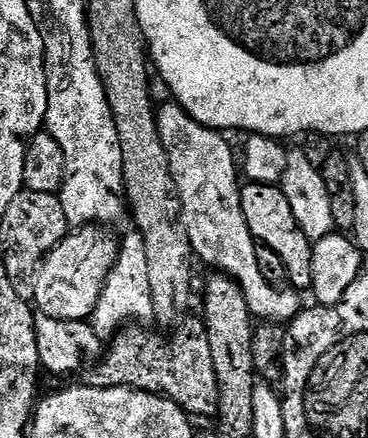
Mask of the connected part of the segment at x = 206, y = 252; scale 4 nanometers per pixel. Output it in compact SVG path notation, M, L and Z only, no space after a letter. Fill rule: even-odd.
M177 103L159 104L158 130L172 167L174 182L178 188L178 198L182 204L182 222L184 231L188 231L190 246L195 258L206 265L214 265L221 272L228 274L244 291L248 307L255 318L263 317L266 321L289 323L298 316L299 294L293 288L277 289L262 274L262 265L255 253L254 236L242 218L242 185L240 165L234 162L234 153L225 141L223 134L216 129L196 123ZM222 213L234 213L234 217L225 217Z

